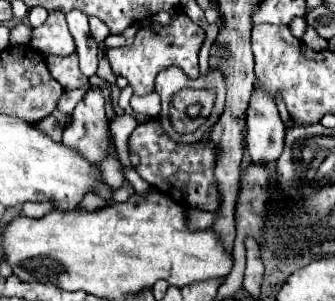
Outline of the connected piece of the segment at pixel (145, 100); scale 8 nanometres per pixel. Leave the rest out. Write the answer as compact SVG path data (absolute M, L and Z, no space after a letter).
M148 93L148 95L132 95L130 107L136 113L142 113L146 117L158 117L160 113L160 95L158 93Z

